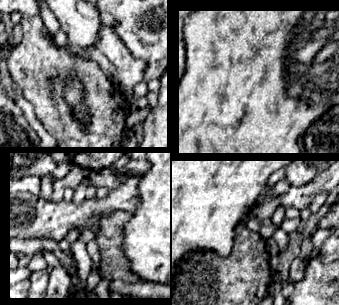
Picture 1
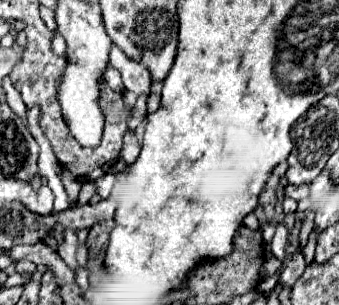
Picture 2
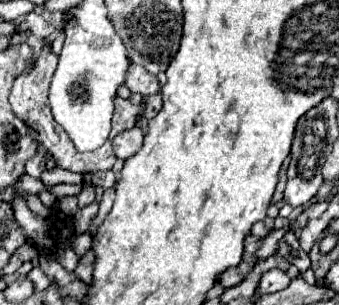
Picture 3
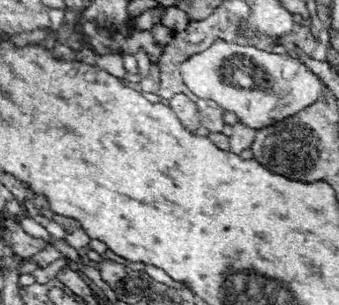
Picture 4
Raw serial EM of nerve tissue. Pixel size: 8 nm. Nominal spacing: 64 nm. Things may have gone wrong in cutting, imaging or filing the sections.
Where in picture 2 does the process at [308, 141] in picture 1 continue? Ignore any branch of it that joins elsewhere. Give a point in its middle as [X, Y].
[314, 140]

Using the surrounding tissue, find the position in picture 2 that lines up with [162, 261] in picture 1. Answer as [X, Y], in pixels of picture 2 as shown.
[152, 269]

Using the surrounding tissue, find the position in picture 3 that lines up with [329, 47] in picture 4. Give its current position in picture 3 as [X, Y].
[49, 4]

